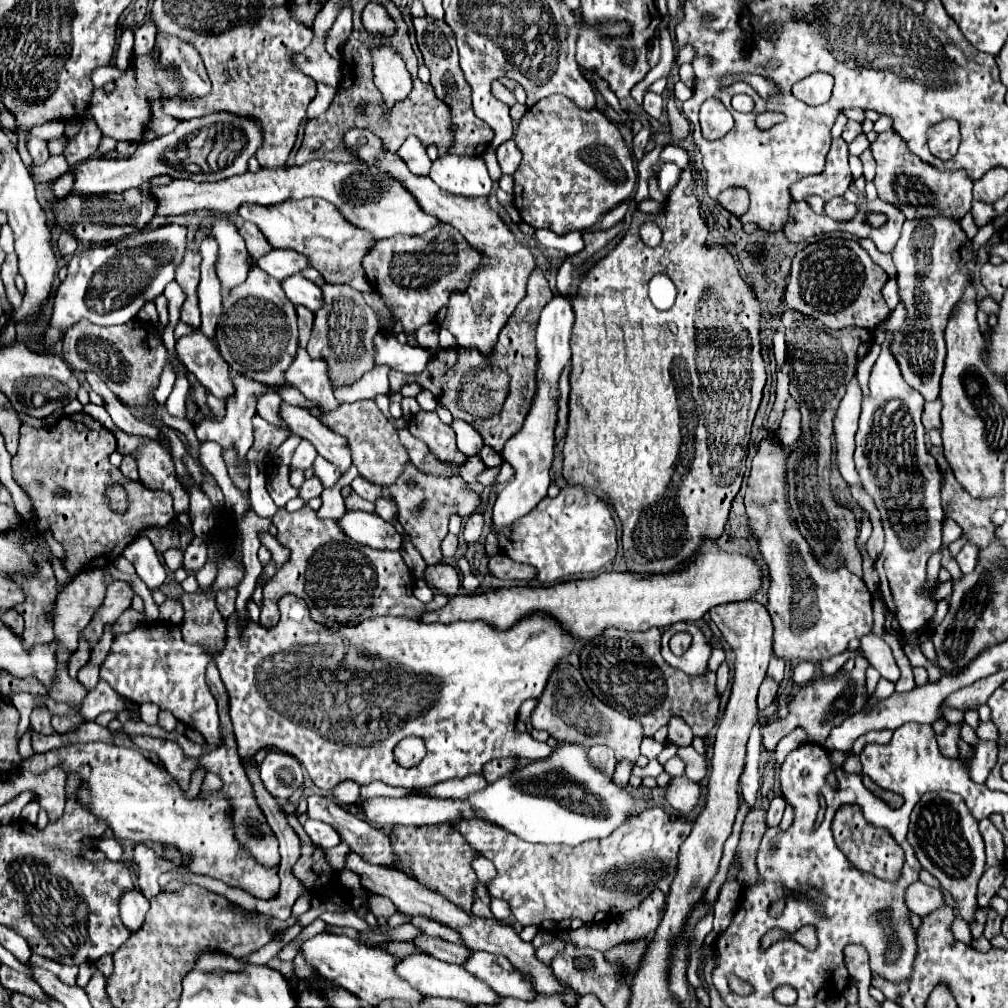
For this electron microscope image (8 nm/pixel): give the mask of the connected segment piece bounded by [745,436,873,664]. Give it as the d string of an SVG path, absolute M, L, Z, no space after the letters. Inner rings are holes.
M767 436L757 456L753 458L753 468L749 474L747 494L745 494L745 506L749 514L749 528L755 532L761 554L769 566L771 574L771 586L769 586L769 614L775 624L775 638L773 638L773 654L785 660L809 660L813 664L819 664L825 658L831 658L835 654L841 654L847 650L849 642L853 638L861 638L871 632L873 626L873 610L871 610L871 594L865 586L865 582L847 572L847 568L839 570L827 570L823 568L815 556L811 556L811 548L807 548L807 542L795 528L793 518L789 516L789 508L785 502L785 462L787 456L779 440L773 440Z

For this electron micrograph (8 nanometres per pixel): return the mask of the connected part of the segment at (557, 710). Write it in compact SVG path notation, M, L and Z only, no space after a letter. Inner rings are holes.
M567 660L559 664L559 668L555 668L555 672L551 674L551 680L547 682L545 692L539 698L539 706L531 718L533 728L547 730L559 742L571 742L585 748L605 744L615 750L617 760L627 758L635 762L639 758L639 746L643 740L643 726L639 724L639 720L623 716L613 708L605 706L601 700L597 700L593 692L587 688L581 672L573 668Z

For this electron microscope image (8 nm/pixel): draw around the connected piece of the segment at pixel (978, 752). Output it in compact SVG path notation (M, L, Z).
M979 740L971 748L973 748L973 756L971 758L961 758L961 760L969 766L969 774L971 774L969 778L975 780L975 782L985 784L991 768L997 762L997 744Z

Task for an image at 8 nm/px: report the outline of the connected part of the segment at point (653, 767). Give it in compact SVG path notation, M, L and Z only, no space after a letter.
M657 759L650 760L648 765L645 767L639 767L635 765L632 770L633 775L638 776L642 779L648 776L656 778L662 772L664 772L664 767L658 762Z

